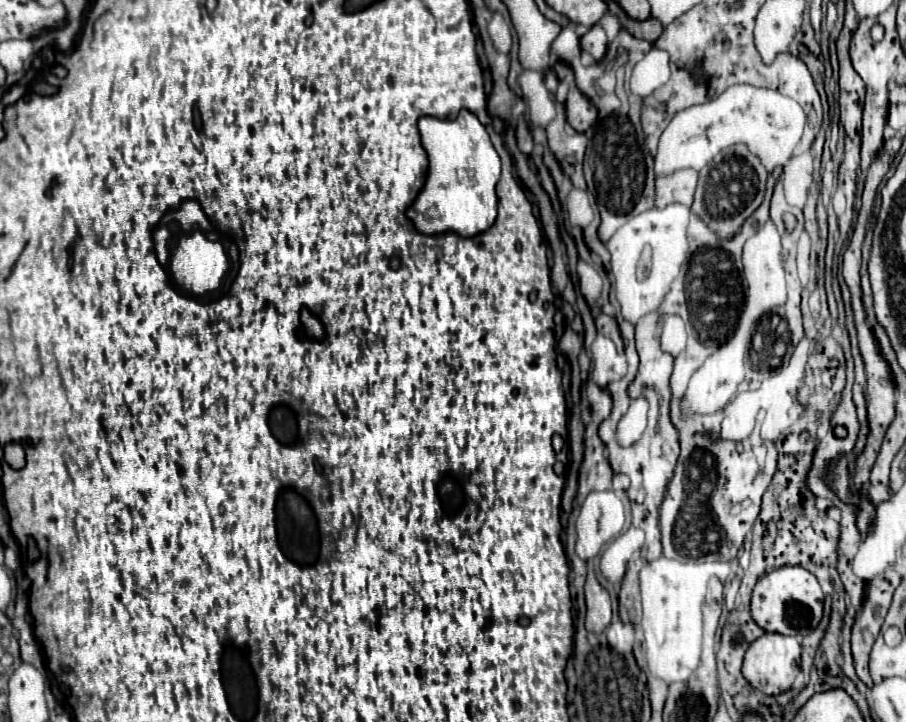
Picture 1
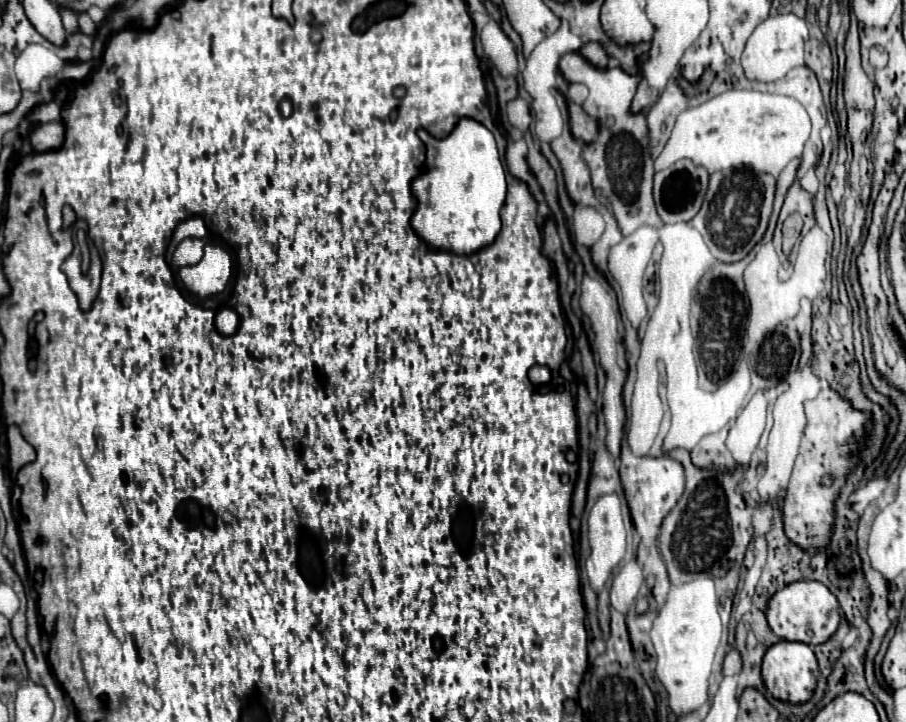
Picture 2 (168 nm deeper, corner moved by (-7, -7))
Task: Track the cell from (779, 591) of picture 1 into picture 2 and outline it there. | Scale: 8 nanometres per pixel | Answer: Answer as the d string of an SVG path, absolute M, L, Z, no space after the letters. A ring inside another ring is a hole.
M793 582L787 588L775 592L767 608L767 622L779 638L797 640L809 646L827 642L835 634L839 620L839 602L835 594L821 582Z

